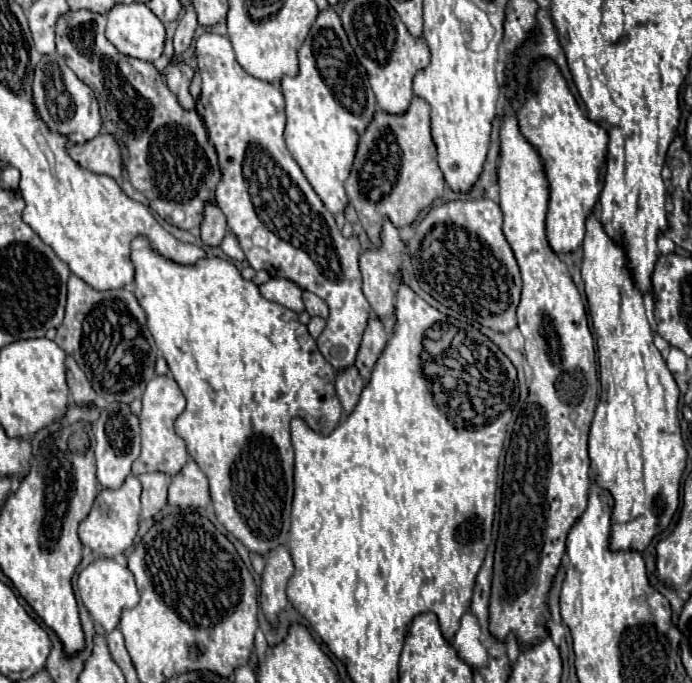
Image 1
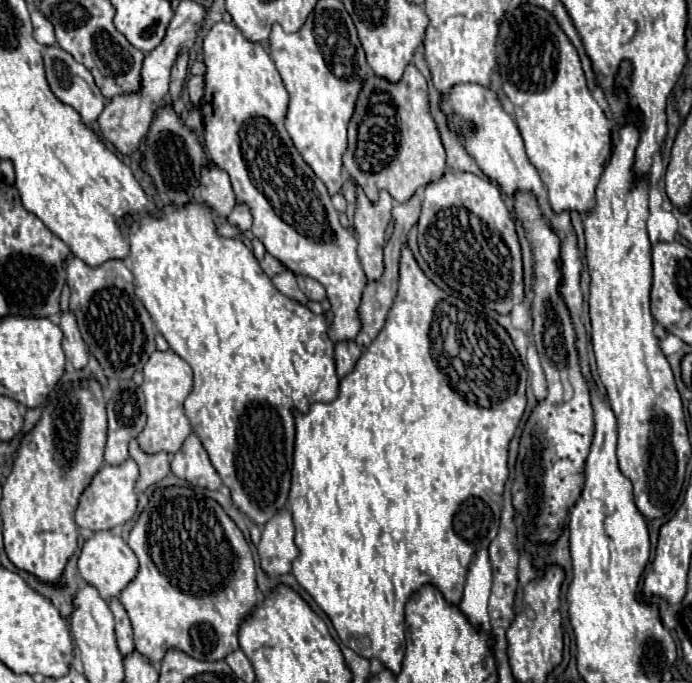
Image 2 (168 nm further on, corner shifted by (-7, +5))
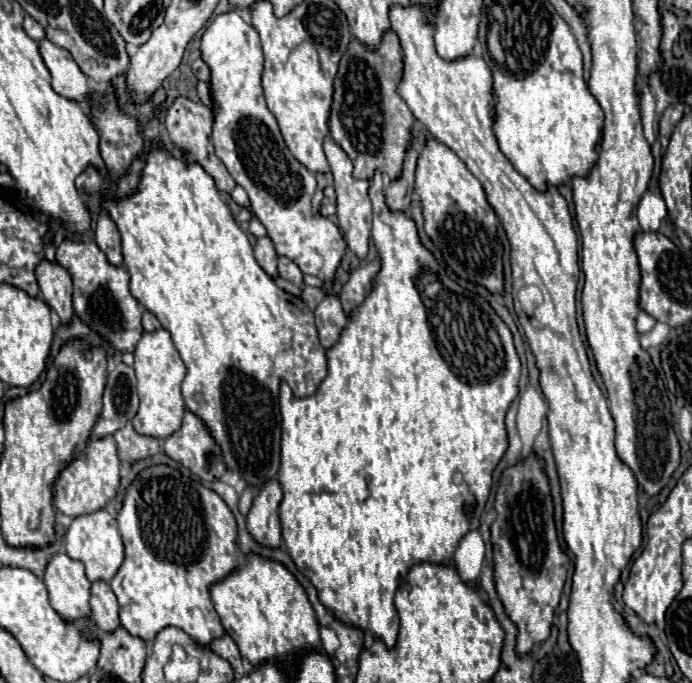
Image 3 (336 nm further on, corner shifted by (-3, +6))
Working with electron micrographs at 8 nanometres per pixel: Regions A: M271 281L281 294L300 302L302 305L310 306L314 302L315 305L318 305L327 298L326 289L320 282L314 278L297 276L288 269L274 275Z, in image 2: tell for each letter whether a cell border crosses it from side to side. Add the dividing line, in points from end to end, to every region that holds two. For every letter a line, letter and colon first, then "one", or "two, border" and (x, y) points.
A: two, border (297, 276), (297, 285), (310, 303)

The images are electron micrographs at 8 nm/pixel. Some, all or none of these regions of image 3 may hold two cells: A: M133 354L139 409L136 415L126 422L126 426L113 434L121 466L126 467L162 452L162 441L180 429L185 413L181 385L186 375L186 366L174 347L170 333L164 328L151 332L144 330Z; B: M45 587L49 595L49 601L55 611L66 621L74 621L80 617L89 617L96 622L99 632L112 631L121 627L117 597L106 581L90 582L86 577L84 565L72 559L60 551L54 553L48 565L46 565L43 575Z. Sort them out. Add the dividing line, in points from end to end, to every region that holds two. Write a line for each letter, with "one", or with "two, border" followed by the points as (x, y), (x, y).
A: two, border (131, 420), (133, 428), (139, 434), (156, 436), (161, 441)
B: two, border (91, 582), (88, 600), (91, 615)

